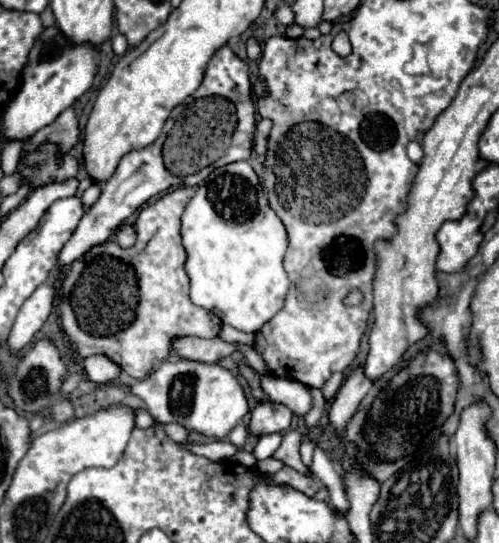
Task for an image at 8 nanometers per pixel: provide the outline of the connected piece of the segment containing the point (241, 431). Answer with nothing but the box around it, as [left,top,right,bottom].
[229,424,247,448]

